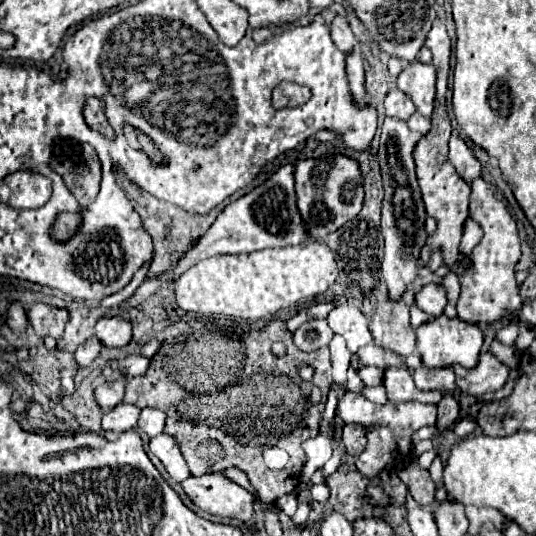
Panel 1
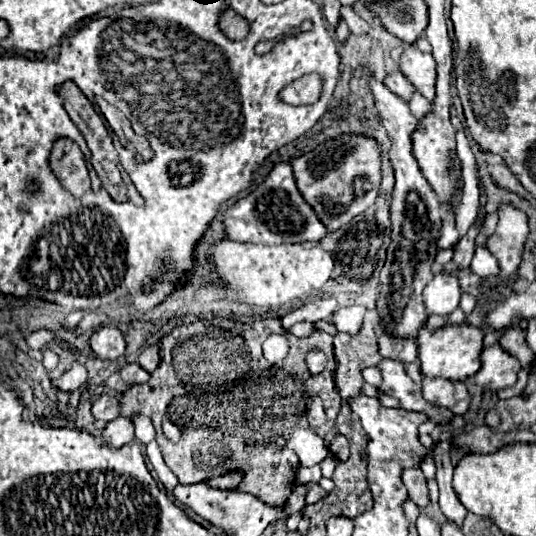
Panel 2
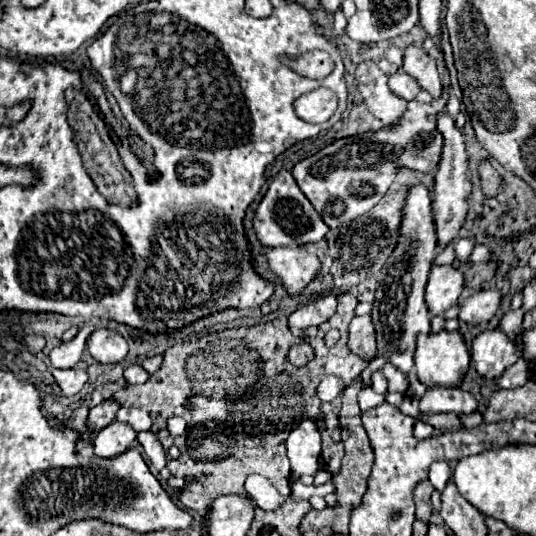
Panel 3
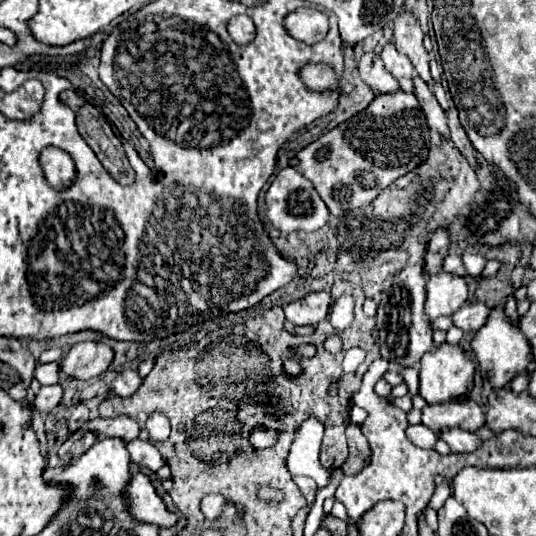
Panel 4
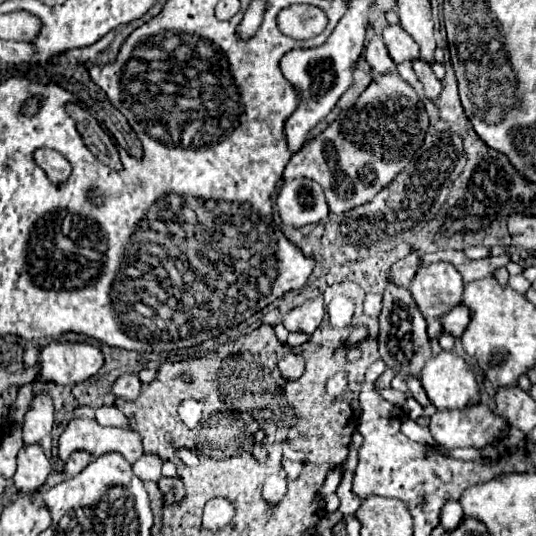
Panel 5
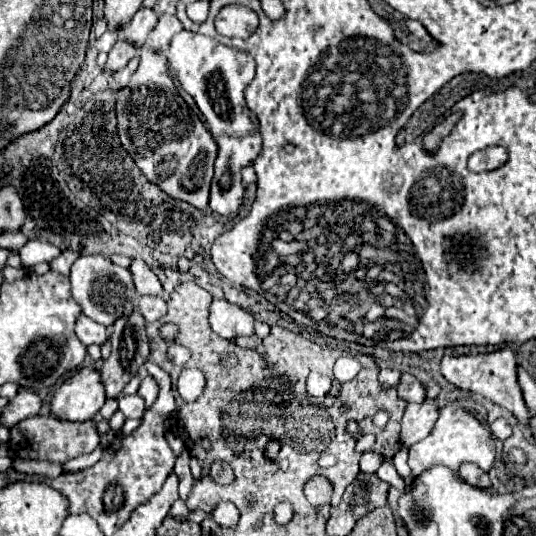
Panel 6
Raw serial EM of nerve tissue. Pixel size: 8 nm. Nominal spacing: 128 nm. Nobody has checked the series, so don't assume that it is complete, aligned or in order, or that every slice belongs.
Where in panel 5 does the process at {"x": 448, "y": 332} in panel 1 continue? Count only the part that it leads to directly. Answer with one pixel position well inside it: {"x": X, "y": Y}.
{"x": 450, "y": 383}

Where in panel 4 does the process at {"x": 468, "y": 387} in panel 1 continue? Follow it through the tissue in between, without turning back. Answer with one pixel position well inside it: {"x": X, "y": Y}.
{"x": 504, "y": 353}

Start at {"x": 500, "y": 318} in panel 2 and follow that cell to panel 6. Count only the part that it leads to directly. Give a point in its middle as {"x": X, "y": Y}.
{"x": 91, "y": 333}

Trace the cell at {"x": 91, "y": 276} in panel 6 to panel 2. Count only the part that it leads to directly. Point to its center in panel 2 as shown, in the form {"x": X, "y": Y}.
{"x": 442, "y": 296}

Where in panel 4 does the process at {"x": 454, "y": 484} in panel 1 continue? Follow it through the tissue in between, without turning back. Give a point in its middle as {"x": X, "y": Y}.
{"x": 523, "y": 508}

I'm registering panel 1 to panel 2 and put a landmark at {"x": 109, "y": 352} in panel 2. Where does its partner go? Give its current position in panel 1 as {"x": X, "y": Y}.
{"x": 109, "y": 347}

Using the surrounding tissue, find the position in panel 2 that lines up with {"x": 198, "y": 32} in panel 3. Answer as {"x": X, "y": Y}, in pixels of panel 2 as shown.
{"x": 203, "y": 43}

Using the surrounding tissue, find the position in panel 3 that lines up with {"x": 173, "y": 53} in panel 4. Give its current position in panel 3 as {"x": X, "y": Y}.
{"x": 173, "y": 55}

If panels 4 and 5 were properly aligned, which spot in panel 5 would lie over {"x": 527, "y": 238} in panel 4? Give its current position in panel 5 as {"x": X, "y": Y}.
{"x": 514, "y": 231}

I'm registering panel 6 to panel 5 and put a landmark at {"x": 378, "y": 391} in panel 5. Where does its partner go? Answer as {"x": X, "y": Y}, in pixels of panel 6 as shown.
{"x": 156, "y": 393}

